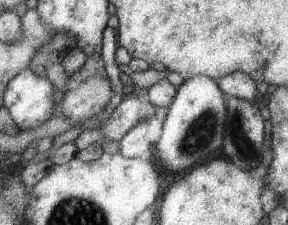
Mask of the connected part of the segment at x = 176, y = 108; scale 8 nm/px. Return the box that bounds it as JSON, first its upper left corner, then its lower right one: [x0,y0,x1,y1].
[152,74,226,175]

